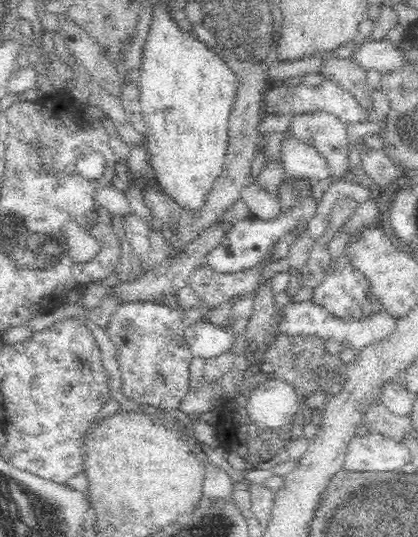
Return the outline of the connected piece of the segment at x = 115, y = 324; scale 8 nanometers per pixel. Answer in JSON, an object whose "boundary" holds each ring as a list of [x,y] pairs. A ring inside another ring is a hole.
{"boundary":[[[126,301],[122,304],[103,327],[116,349],[120,367],[120,389],[114,394],[124,394],[143,407],[178,410],[188,393],[188,366],[193,359],[182,335],[186,325],[179,309],[171,310],[159,301]]]}

